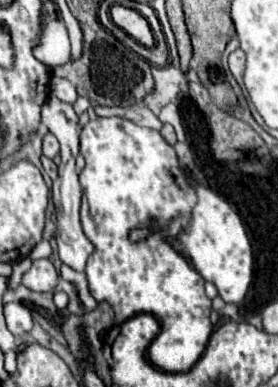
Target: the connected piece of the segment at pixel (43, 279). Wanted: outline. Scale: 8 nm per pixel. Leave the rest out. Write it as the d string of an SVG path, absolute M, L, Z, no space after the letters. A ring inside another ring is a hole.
M48 258L34 260L32 268L22 276L22 284L34 292L52 292L58 284L58 272Z

